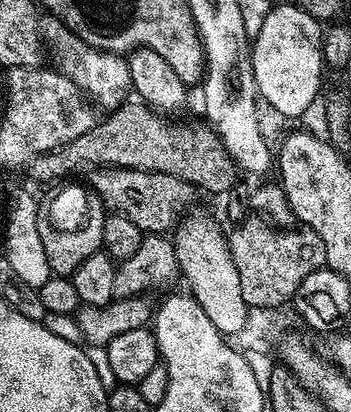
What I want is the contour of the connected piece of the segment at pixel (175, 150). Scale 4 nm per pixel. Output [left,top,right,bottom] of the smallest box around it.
[26,102,238,194]

